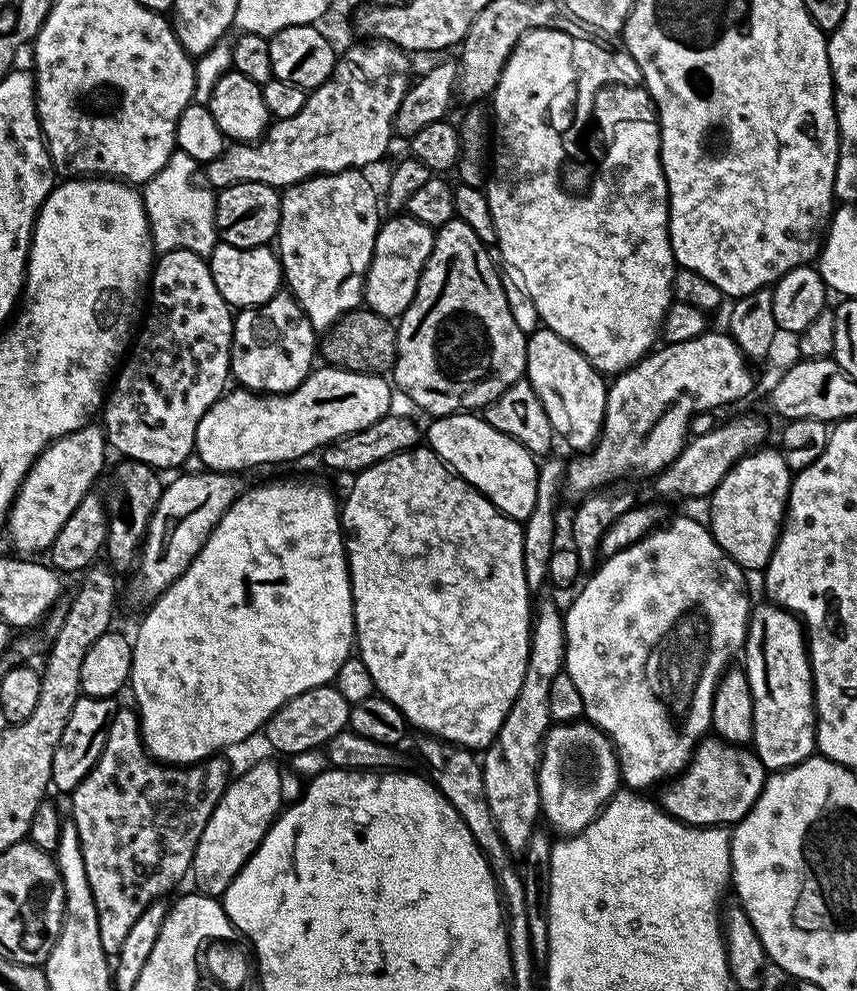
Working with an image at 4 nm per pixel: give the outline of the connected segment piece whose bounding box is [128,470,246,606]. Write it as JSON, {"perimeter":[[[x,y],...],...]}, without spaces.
{"perimeter":[[[199,471],[188,472],[185,476],[180,476],[177,480],[167,481],[164,484],[164,492],[158,498],[158,506],[148,523],[148,532],[144,535],[144,546],[140,549],[138,567],[131,577],[133,580],[128,584],[130,603],[148,606],[152,601],[157,600],[191,566],[196,555],[202,550],[202,546],[210,538],[214,526],[218,526],[218,522],[226,514],[226,510],[240,497],[240,493],[245,491],[246,484],[240,481],[239,475],[231,472]]]}

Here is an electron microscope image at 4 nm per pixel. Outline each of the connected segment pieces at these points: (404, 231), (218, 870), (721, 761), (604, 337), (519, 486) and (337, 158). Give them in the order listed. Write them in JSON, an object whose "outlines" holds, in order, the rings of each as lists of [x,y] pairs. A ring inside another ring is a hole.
{"outlines":[[[[392,214],[376,231],[374,254],[364,276],[364,304],[380,316],[399,318],[412,305],[422,270],[432,253],[436,233],[426,222],[407,214]]],[[[266,759],[250,768],[242,776],[231,779],[219,799],[210,821],[202,830],[198,847],[192,859],[190,874],[195,891],[204,896],[223,897],[233,877],[256,852],[262,838],[268,833],[282,810],[282,776],[275,761]]],[[[705,738],[696,745],[683,772],[663,785],[659,803],[669,816],[683,824],[734,826],[754,806],[764,789],[766,769],[751,747],[719,738]]],[[[535,28],[527,32],[514,46],[502,70],[496,91],[490,97],[490,112],[494,117],[495,148],[490,156],[490,175],[486,191],[490,202],[490,214],[494,218],[495,247],[500,248],[499,259],[501,261],[504,259],[508,263],[507,267],[519,275],[524,289],[530,294],[530,298],[534,298],[534,306],[538,306],[541,325],[554,330],[554,334],[566,338],[566,342],[573,344],[601,374],[609,374],[608,372],[619,374],[625,372],[627,368],[634,367],[657,347],[656,336],[658,340],[664,327],[668,307],[674,303],[672,283],[678,265],[668,237],[668,183],[660,161],[659,123],[648,124],[644,116],[650,115],[651,112],[640,112],[640,108],[654,108],[652,97],[649,96],[647,88],[644,88],[640,92],[628,92],[628,104],[624,104],[624,108],[616,108],[616,116],[612,116],[612,120],[604,120],[604,124],[608,124],[608,136],[600,136],[604,144],[596,144],[596,148],[588,148],[588,152],[596,152],[596,180],[592,180],[592,196],[566,194],[566,188],[560,188],[560,184],[556,184],[556,180],[560,180],[560,176],[556,176],[556,168],[560,168],[560,136],[556,136],[556,132],[548,128],[548,104],[552,104],[552,108],[560,108],[560,104],[556,104],[556,96],[564,96],[564,92],[568,92],[568,84],[572,84],[573,43],[572,32],[561,32],[559,28]],[[620,184],[624,184],[624,192],[632,192],[632,204],[608,204],[608,200],[616,200],[612,192],[616,192]],[[596,208],[620,208],[620,212],[596,212]]],[[[456,412],[452,416],[438,416],[426,428],[426,444],[457,476],[472,488],[478,489],[503,516],[525,521],[534,510],[538,494],[537,457],[514,442],[502,430],[494,430],[483,415]]],[[[369,39],[364,44],[356,44],[353,48],[348,48],[342,52],[342,58],[337,59],[332,77],[328,79],[322,86],[311,89],[308,92],[308,101],[306,106],[302,106],[302,110],[298,110],[298,114],[292,115],[290,118],[282,118],[281,120],[272,120],[269,123],[267,132],[263,137],[255,142],[236,142],[231,146],[225,147],[219,153],[217,160],[212,160],[208,164],[208,180],[207,183],[213,189],[228,188],[232,184],[241,184],[242,182],[262,182],[266,186],[277,190],[283,190],[294,186],[298,182],[308,180],[311,176],[318,176],[326,172],[346,172],[349,170],[364,170],[367,169],[367,164],[376,164],[388,152],[388,143],[394,140],[394,129],[392,123],[398,114],[398,106],[402,106],[402,98],[408,93],[410,87],[410,79],[408,80],[408,71],[411,70],[412,64],[409,53],[403,52],[398,46],[388,44],[384,40]]]]}

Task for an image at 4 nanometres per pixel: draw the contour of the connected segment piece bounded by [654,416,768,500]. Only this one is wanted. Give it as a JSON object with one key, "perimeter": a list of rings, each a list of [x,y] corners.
{"perimeter":[[[738,416],[734,420],[717,423],[716,428],[708,434],[692,436],[684,445],[684,449],[654,477],[656,492],[660,496],[673,496],[676,500],[696,500],[699,496],[711,497],[712,492],[718,486],[718,482],[731,470],[736,461],[747,456],[749,452],[757,451],[765,443],[768,436],[768,424],[760,416]]]}

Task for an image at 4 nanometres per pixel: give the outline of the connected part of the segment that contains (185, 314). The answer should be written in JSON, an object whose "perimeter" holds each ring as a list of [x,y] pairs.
{"perimeter":[[[190,250],[159,253],[150,277],[151,292],[152,305],[149,308],[147,305],[142,320],[144,329],[141,332],[139,329],[126,359],[119,365],[102,405],[102,427],[113,453],[121,452],[119,455],[125,460],[137,460],[151,468],[165,470],[186,463],[188,456],[190,460],[202,414],[206,414],[229,387],[234,312],[222,294],[218,294],[207,259]]]}

